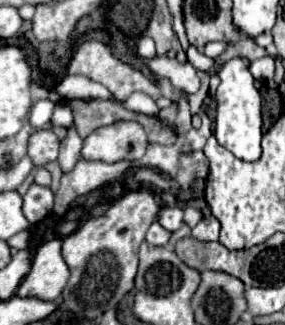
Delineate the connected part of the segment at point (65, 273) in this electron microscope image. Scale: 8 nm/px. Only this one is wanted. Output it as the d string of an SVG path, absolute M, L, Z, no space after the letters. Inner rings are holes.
M55 238L35 252L31 270L19 284L17 296L53 302L59 300L65 280L69 280L69 268L61 256L61 240Z

